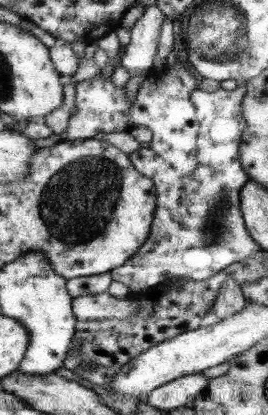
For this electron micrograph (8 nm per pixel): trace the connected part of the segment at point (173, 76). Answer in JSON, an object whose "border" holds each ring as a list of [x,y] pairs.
{"border":[[[183,62],[165,65],[159,72],[149,74],[134,99],[130,110],[130,124],[126,128],[127,132],[137,126],[149,128],[152,132],[149,148],[183,174],[189,174],[197,166],[200,124],[196,106],[191,100],[191,93],[197,91],[197,88],[197,80]]]}

